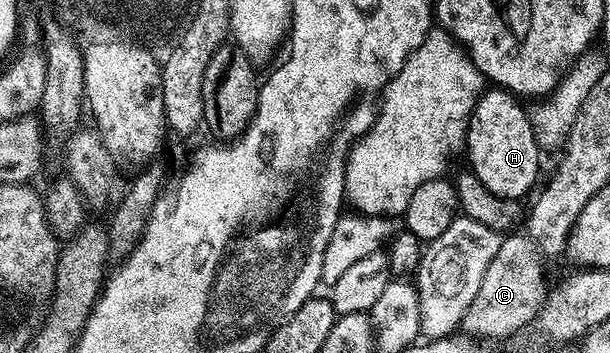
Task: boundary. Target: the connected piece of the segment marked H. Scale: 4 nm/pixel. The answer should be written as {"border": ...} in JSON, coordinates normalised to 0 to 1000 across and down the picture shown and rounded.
{"border":[[[798,249],[785,272],[785,292],[766,354],[762,439],[772,456],[770,490],[818,558],[861,564],[884,504],[887,416],[870,360],[870,326],[846,269],[823,249]]]}

